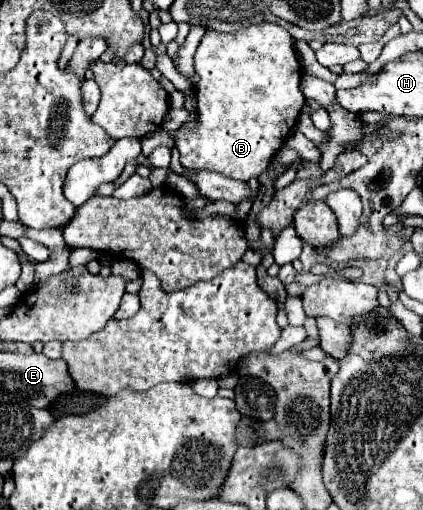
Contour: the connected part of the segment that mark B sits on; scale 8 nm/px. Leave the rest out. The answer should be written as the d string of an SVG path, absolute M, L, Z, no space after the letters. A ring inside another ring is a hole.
M257 23L257 25L247 25L239 31L233 31L233 33L219 33L219 31L207 31L207 35L201 39L197 51L195 51L195 73L199 75L199 83L197 83L197 117L199 121L195 123L193 129L179 129L175 131L175 145L181 153L181 165L187 167L187 169L209 169L209 171L217 171L225 177L231 177L231 179L237 179L237 181L249 181L253 177L259 177L271 163L271 153L275 153L275 149L279 149L279 145L283 145L285 137L289 135L289 131L295 127L297 119L299 119L299 113L301 113L301 107L305 105L305 97L299 89L299 81L301 81L301 65L297 61L297 55L295 55L295 49L293 49L293 37L291 33L281 27L281 25L275 25L275 23Z

